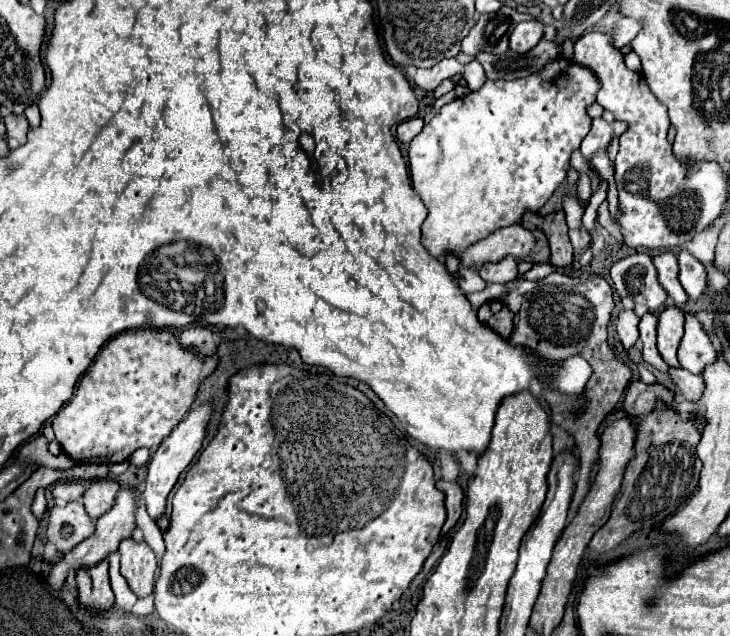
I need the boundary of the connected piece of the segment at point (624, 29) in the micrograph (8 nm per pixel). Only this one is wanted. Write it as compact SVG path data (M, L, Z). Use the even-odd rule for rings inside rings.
M622 18L622 20L618 20L616 26L614 26L614 34L612 34L614 46L616 46L616 48L624 48L626 44L632 42L632 38L636 36L636 32L640 32L640 30L642 30L640 22L636 22L636 20L632 20L632 18Z

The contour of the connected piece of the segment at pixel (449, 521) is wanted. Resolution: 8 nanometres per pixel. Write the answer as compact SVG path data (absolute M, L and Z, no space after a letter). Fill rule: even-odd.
M440 480L440 482L436 482L436 488L438 490L442 490L444 492L444 496L446 496L446 510L448 510L448 518L446 518L446 524L444 524L444 528L442 528L442 538L456 526L456 522L458 522L458 518L460 518L460 514L462 514L462 500L464 500L464 492L462 492L462 488L458 486L458 484L452 484L452 482L444 482L444 480Z

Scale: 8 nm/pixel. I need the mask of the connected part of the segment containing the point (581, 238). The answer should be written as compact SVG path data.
M586 228L570 230L570 242L572 242L574 250L584 250L588 246L588 242L590 242L590 234L586 232Z

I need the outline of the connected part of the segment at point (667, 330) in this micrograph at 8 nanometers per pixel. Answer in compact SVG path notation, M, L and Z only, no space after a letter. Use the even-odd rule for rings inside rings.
M666 306L658 314L658 350L670 366L680 366L676 350L684 334L684 312L678 306Z

